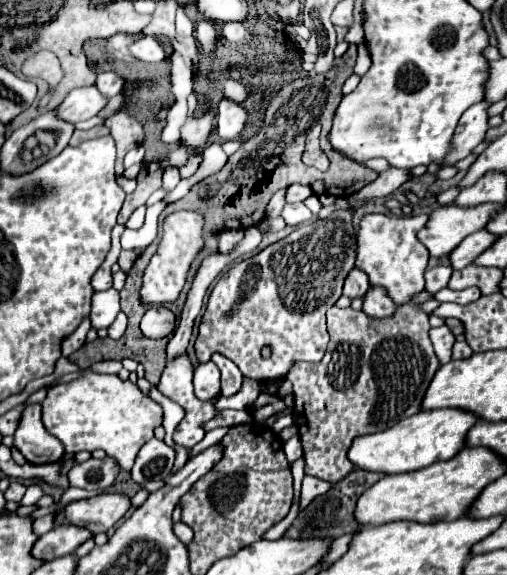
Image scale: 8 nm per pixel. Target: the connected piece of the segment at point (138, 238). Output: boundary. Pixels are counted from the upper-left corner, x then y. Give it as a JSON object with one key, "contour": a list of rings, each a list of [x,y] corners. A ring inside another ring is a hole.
{"contour":[[[162,200],[149,206],[146,210],[145,223],[140,229],[131,230],[126,228],[120,238],[122,249],[144,249],[152,243],[157,236],[159,215],[165,207],[166,204]]]}

